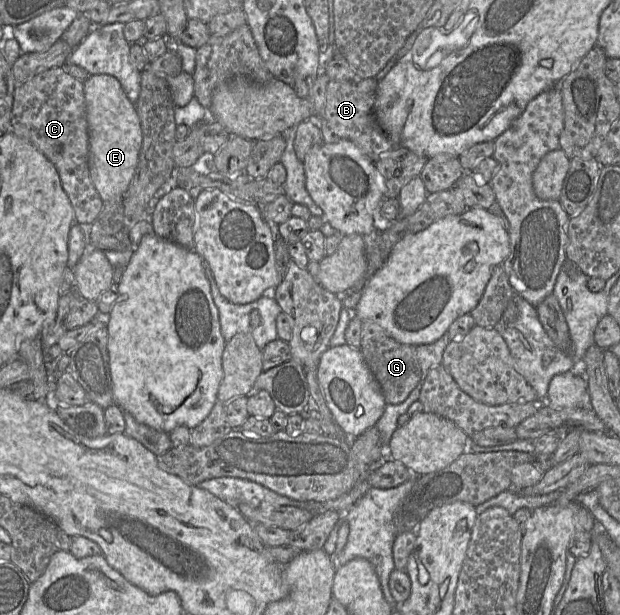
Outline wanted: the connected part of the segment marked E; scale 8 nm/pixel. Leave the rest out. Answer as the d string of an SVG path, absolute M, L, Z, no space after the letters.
M107 74L89 75L83 82L88 133L90 179L102 201L124 193L134 176L142 144L139 117L119 81Z

